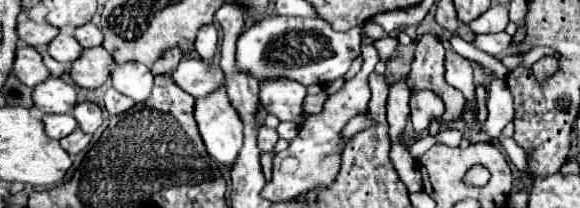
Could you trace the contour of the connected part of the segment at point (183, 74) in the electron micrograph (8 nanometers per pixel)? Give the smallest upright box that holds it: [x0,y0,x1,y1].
[173,58,225,98]

